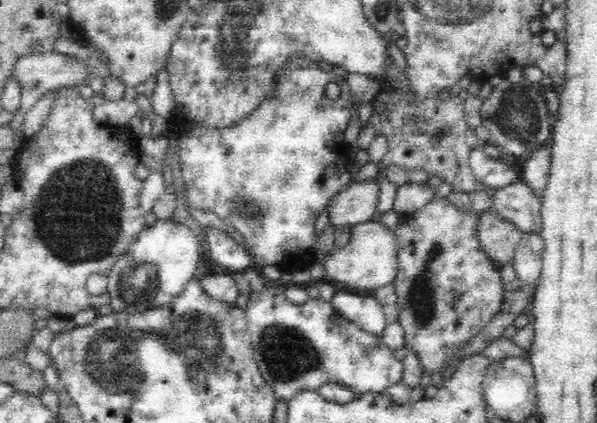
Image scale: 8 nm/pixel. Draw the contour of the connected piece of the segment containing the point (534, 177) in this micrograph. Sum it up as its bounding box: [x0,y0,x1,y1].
[521,141,550,195]

